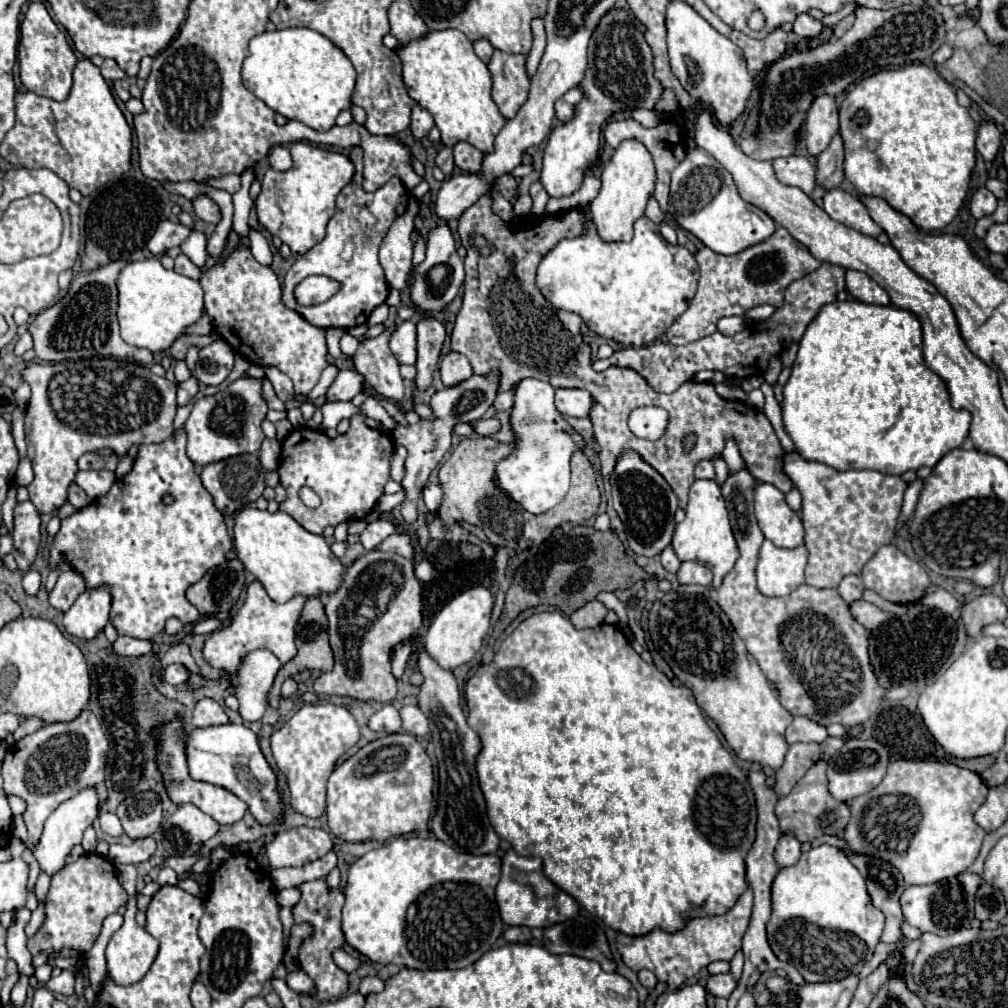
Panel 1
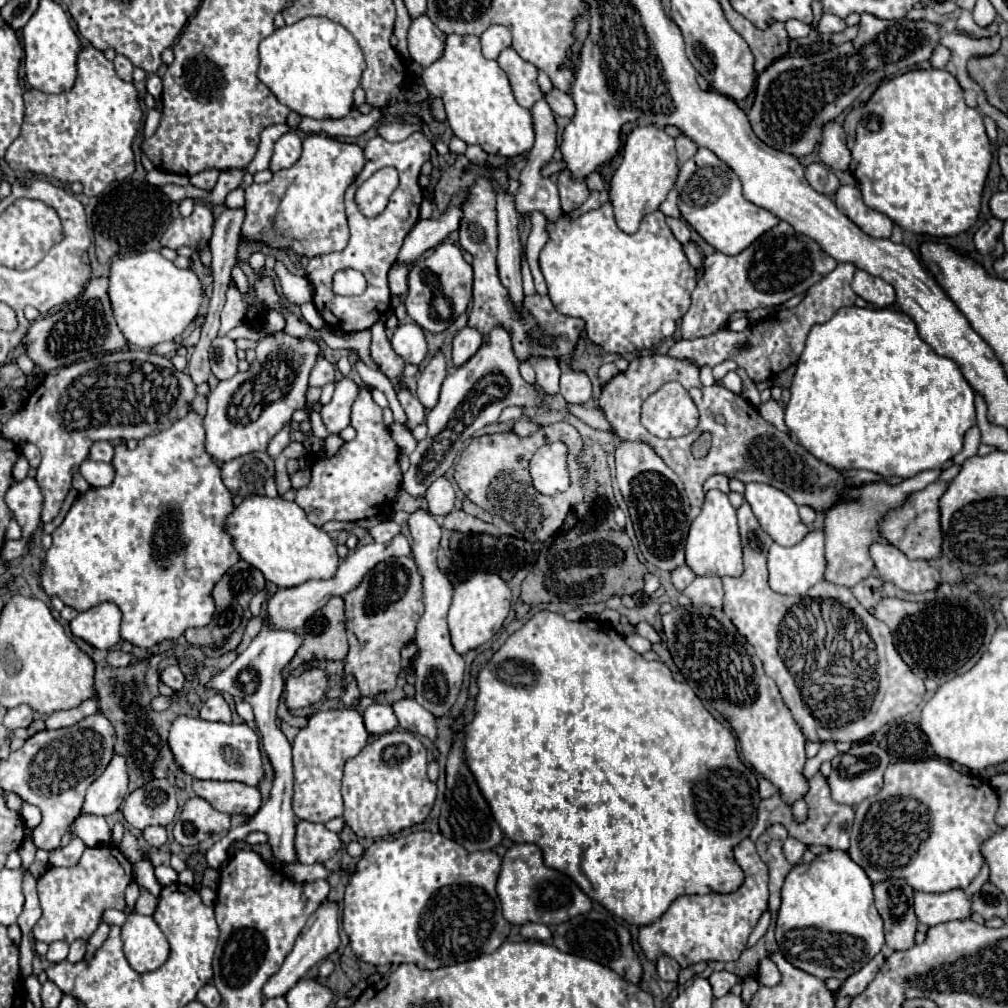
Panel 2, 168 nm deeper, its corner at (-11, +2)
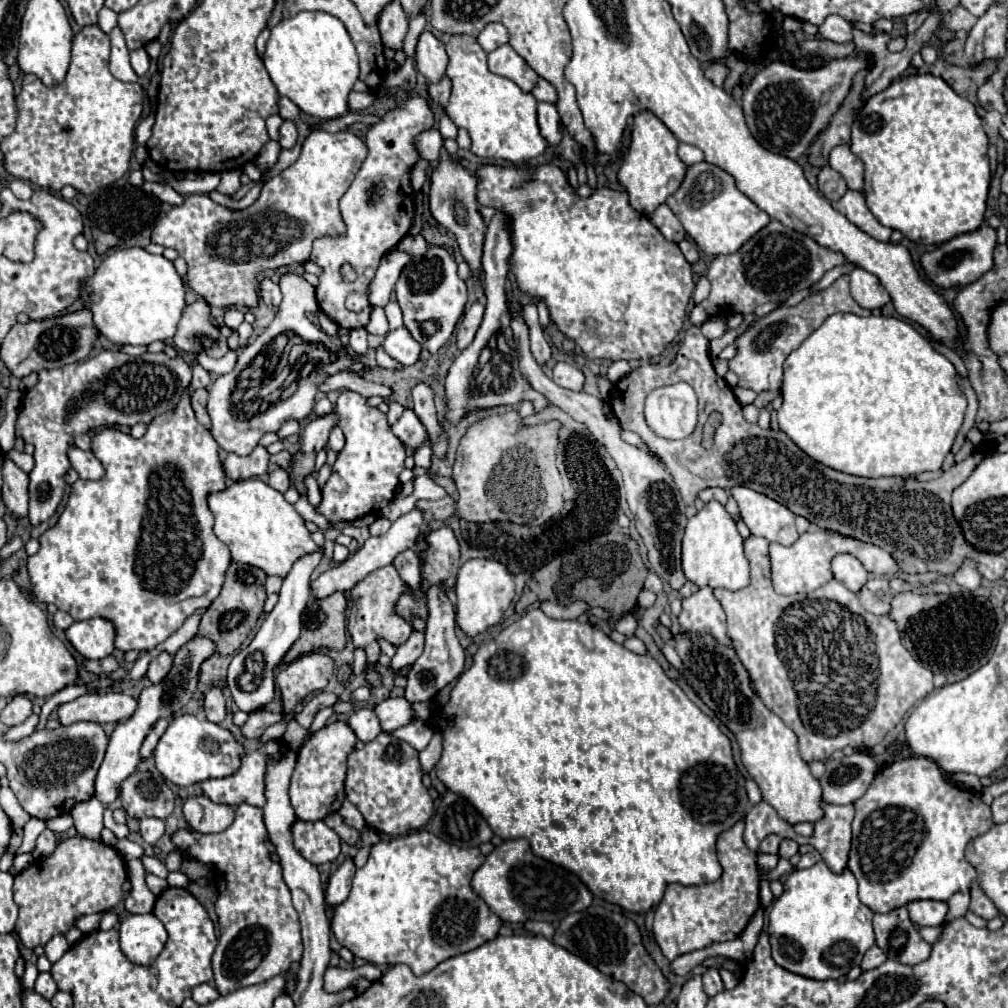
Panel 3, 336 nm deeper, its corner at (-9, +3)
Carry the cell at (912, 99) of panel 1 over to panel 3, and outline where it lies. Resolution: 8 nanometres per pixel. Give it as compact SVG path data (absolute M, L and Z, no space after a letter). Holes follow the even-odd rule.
M915 74L915 76L905 76L899 78L895 82L891 82L891 86L875 96L871 96L867 100L867 104L863 106L863 110L859 112L857 120L853 122L853 132L851 132L851 150L853 154L857 154L863 164L865 164L865 186L863 186L863 194L867 200L867 206L871 210L871 214L887 228L899 230L903 236L907 236L913 242L923 242L923 244L943 244L959 234L965 232L973 232L983 224L983 214L987 208L987 194L989 194L989 182L991 182L991 170L989 170L989 158L987 158L987 134L983 134L983 124L981 118L977 116L975 106L961 98L959 94L955 94L955 90L943 80L937 78L933 74Z

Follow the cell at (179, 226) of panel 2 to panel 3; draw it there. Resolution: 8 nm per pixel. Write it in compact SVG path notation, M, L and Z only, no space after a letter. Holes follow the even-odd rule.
M311 132L301 146L299 160L283 170L279 176L271 178L263 184L259 198L253 206L241 212L231 212L213 204L207 194L191 194L185 198L181 206L171 208L157 226L153 228L151 242L175 248L179 256L187 262L189 274L187 284L201 294L211 306L227 308L227 306L247 306L253 308L257 304L257 272L261 270L275 270L293 262L307 262L313 242L323 236L345 236L345 224L339 212L339 198L345 194L349 184L353 182L355 174L359 172L363 160L367 156L367 146L351 132Z

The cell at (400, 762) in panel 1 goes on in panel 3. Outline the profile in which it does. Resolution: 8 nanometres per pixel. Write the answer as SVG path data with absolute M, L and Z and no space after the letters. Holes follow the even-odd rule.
M385 732L349 756L345 796L363 814L365 824L379 834L401 836L409 830L423 828L433 816L433 798L421 782L419 752L411 744L391 738Z

